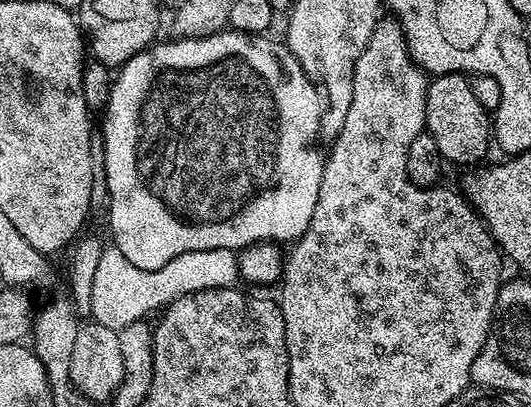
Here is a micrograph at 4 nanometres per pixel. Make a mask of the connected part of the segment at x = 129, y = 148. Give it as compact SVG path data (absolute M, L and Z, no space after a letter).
M223 30L212 34L211 36L201 36L195 40L183 40L181 38L170 38L167 44L155 42L150 47L145 48L140 54L136 54L126 64L121 65L117 69L118 77L114 80L114 85L110 88L110 97L106 100L106 117L102 120L102 136L106 139L106 192L110 195L110 232L114 235L112 240L113 247L117 248L120 254L124 254L124 258L128 258L128 262L132 262L132 266L140 266L140 270L148 270L155 272L160 270L168 262L172 262L172 258L176 258L180 254L188 254L196 250L241 250L251 248L253 244L265 244L267 242L283 242L282 240L290 240L289 242L297 242L303 234L308 230L308 226L312 222L312 216L316 210L316 202L320 198L320 182L322 181L322 166L324 163L323 153L318 153L314 149L314 139L319 139L322 130L322 110L324 107L323 97L320 95L319 89L313 80L307 78L304 70L300 66L300 62L296 62L296 58L288 50L283 51L282 60L278 57L278 52L274 49L274 44L262 34L250 35L244 32L236 32L233 30Z

